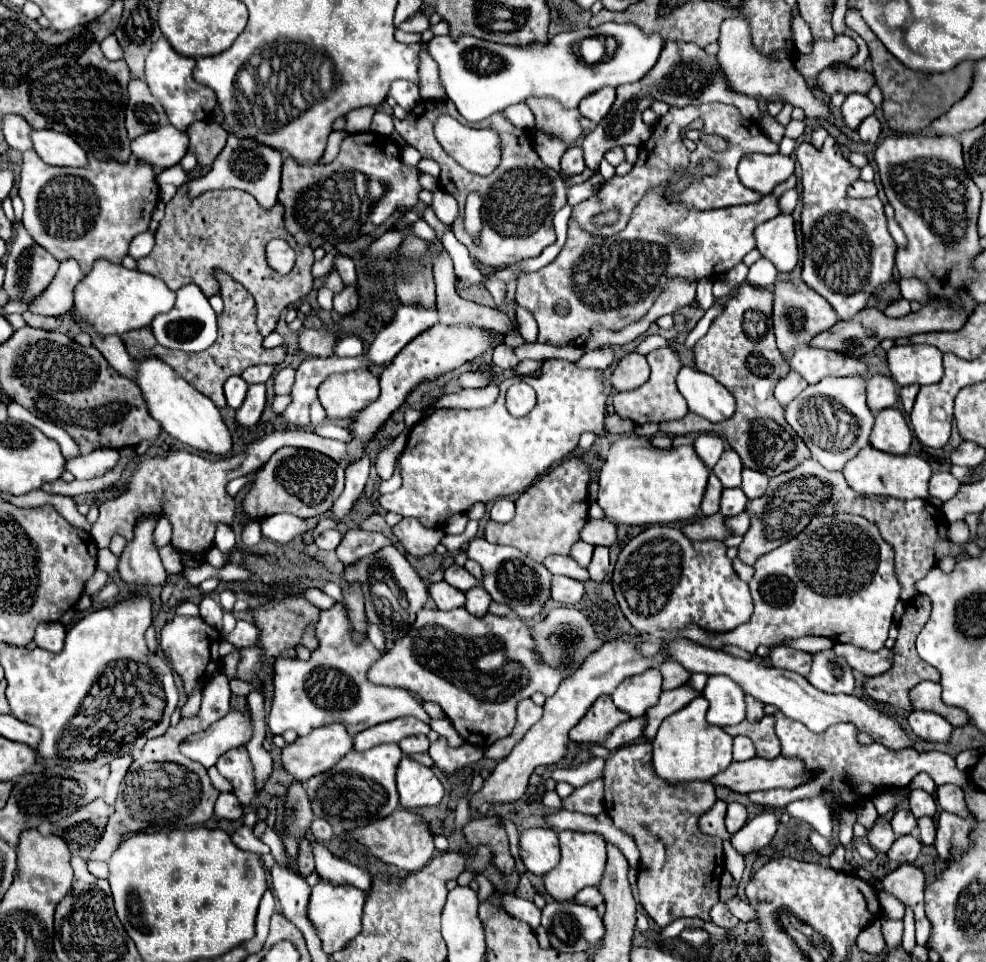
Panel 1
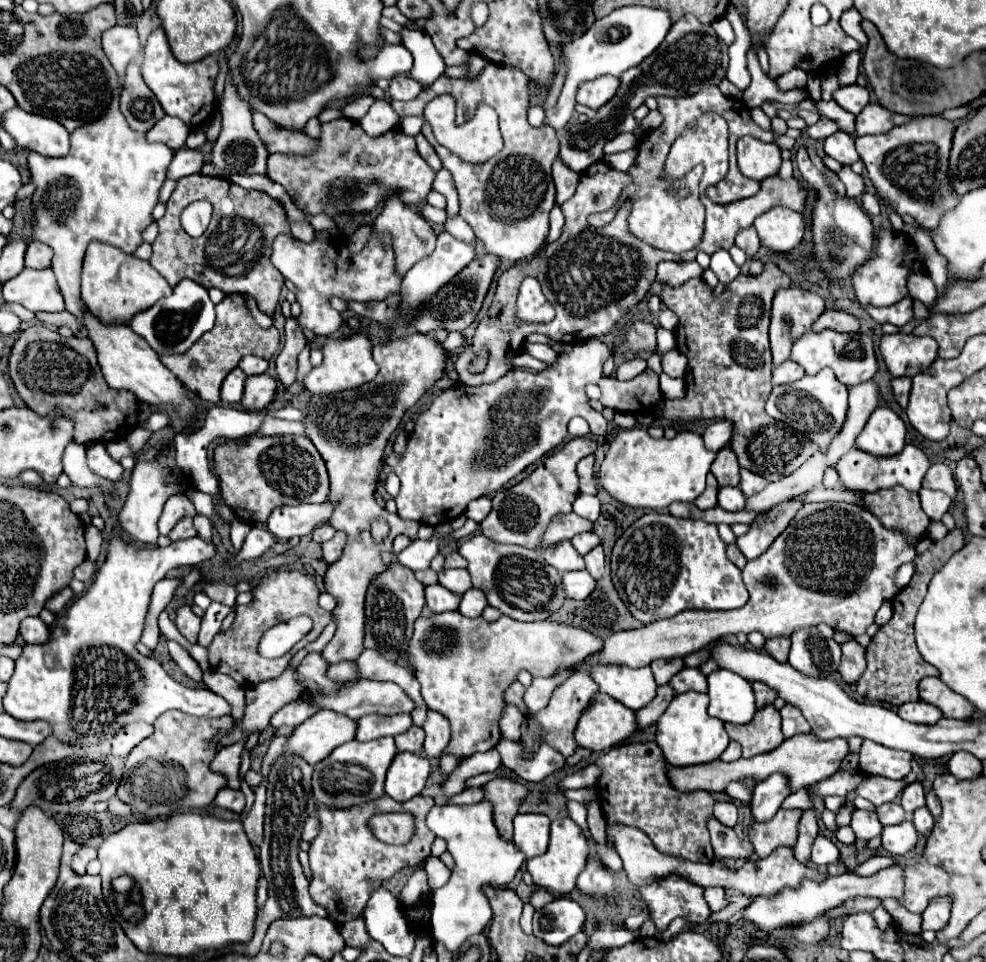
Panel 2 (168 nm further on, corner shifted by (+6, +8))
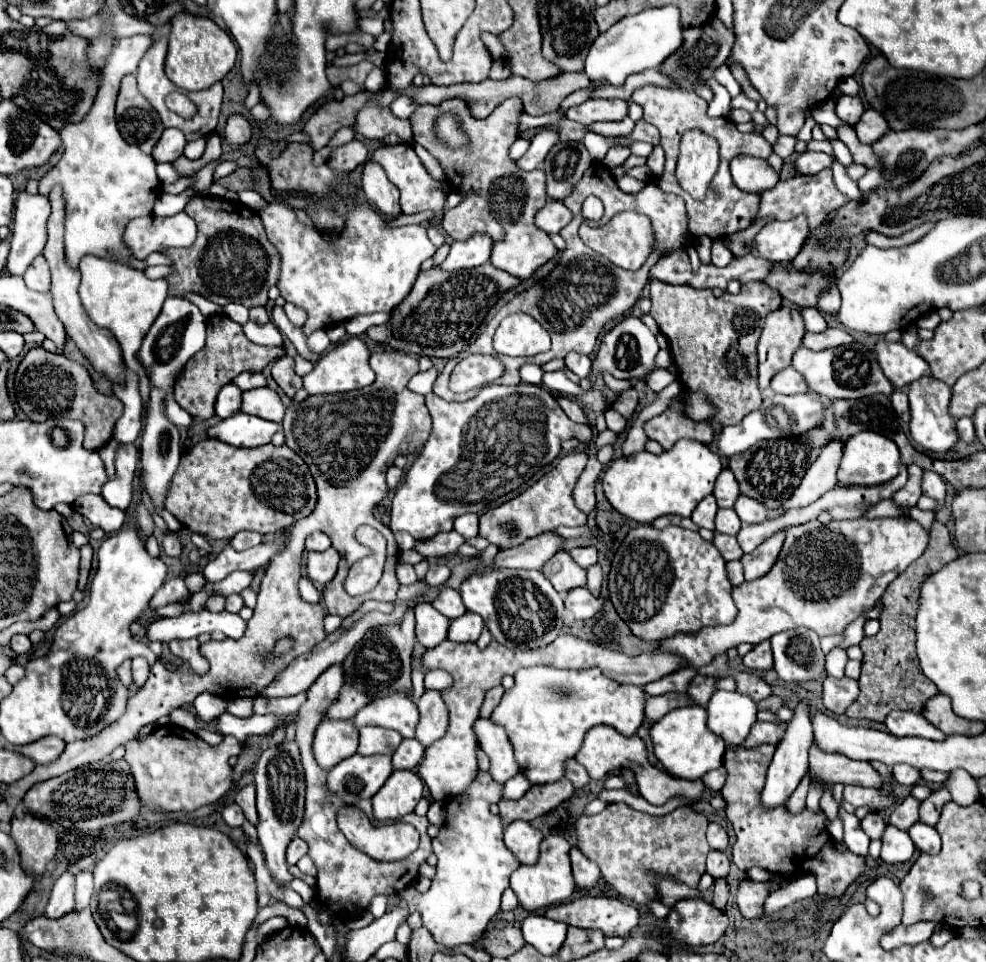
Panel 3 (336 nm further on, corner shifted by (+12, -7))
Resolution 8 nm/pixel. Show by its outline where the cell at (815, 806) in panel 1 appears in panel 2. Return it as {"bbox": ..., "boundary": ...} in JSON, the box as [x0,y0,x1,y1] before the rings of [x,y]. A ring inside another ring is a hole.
{"bbox":[809,772,863,798],"boundary":[[[837,772],[835,776],[829,776],[827,780],[821,780],[819,784],[813,784],[809,790],[815,798],[827,798],[827,796],[845,796],[849,790],[853,790],[863,780],[861,772]]]}

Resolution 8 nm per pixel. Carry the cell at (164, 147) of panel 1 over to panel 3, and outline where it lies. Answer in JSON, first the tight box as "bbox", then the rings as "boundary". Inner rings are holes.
{"bbox":[153,129,185,163],"boundary":[[[165,129],[159,143],[155,145],[153,149],[153,159],[157,163],[171,163],[175,161],[177,157],[183,155],[183,149],[185,149],[185,135],[179,131],[179,129]]]}

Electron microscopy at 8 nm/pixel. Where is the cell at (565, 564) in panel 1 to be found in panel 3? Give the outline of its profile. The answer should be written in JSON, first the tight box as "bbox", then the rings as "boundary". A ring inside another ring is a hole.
{"bbox":[543,551,585,593],"boundary":[[[559,551],[543,565],[543,575],[559,593],[567,593],[575,587],[585,587],[585,569],[579,567],[567,551]]]}

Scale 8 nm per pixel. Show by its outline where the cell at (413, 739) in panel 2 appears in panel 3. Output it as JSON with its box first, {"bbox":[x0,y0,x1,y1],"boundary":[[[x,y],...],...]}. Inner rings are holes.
{"bbox":[393,739,425,769],"boundary":[[[403,739],[393,753],[393,769],[415,769],[425,755],[425,747],[417,739]]]}

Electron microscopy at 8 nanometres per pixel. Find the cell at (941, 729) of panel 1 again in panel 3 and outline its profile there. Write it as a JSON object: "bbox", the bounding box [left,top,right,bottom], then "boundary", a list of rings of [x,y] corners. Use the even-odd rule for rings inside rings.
{"bbox":[885,711,947,741],"boundary":[[[891,711],[885,719],[885,725],[889,733],[895,737],[923,737],[931,741],[939,741],[947,737],[937,727],[933,727],[927,719],[923,719],[923,715],[913,711]]]}

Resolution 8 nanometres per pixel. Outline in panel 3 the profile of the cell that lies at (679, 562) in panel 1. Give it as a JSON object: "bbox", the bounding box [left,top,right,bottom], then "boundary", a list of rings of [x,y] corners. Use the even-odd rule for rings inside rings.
{"bbox":[609,525,737,641],"boundary":[[[639,525],[631,529],[615,551],[609,573],[609,595],[619,617],[631,627],[635,637],[645,641],[663,641],[677,633],[697,633],[703,627],[733,623],[737,607],[733,603],[731,589],[733,585],[727,579],[725,559],[719,555],[717,547],[711,541],[703,541],[699,533],[677,525],[669,525],[665,529]]]}

